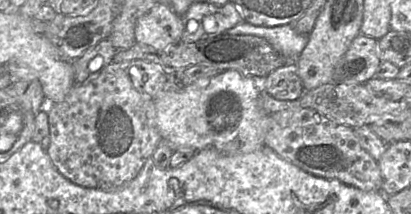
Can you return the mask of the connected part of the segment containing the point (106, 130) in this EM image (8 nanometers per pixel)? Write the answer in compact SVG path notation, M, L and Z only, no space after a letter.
M111 62L101 73L89 83L73 84L65 99L59 103L46 103L46 107L42 111L48 113L50 127L50 146L46 151L55 166L55 168L69 181L91 188L115 188L132 180L141 171L146 161L151 158L162 137L157 127L157 113L154 104L154 98L145 94L133 86L133 83L125 71L125 64L117 64Z

